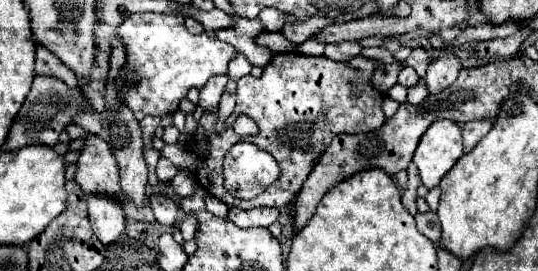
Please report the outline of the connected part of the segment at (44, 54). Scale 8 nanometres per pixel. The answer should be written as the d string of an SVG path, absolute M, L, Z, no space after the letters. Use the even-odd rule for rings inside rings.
M37 47L37 59L35 59L35 73L37 75L49 75L49 77L57 77L61 81L65 81L67 85L79 87L77 77L71 69L67 69L55 55L51 55L47 49Z

